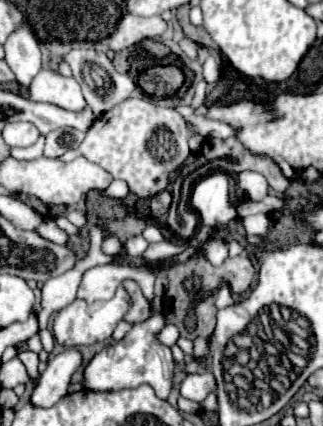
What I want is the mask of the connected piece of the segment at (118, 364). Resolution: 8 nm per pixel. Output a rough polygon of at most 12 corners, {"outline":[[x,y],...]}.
{"outline":[[162,309],[134,323],[84,371],[84,387],[172,391],[176,363],[156,337]]}

